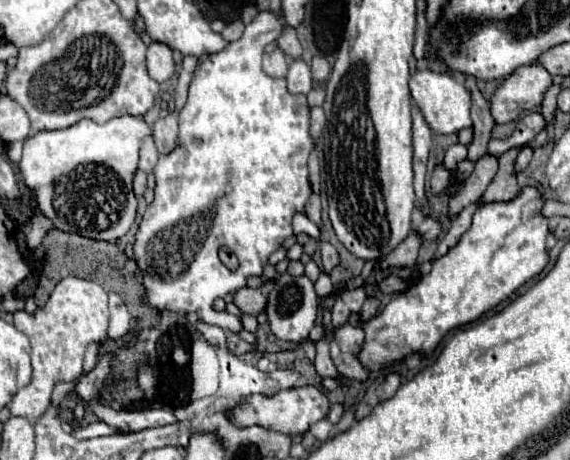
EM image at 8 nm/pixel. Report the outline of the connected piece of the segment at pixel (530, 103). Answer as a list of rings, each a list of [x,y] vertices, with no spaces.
[[[525,65],[509,75],[493,93],[491,113],[497,123],[509,123],[525,111],[541,107],[547,89],[553,85],[551,73],[541,65]]]

